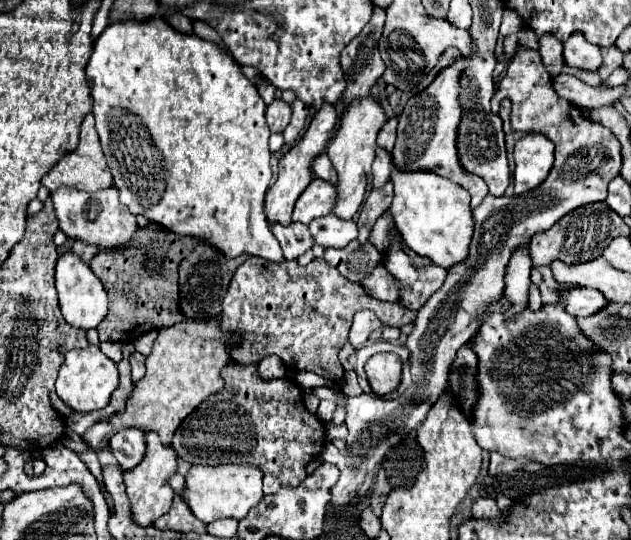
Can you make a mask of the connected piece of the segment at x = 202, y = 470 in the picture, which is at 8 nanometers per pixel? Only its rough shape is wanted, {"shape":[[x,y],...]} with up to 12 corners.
{"shape":[[192,465],[180,495],[202,521],[262,501],[254,465]]}

